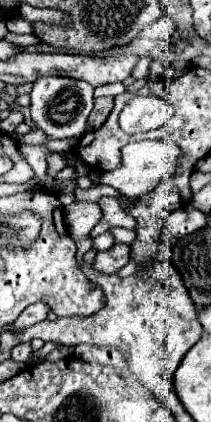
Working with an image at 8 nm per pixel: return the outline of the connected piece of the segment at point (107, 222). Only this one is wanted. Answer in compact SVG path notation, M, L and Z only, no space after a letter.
M100 198L98 204L103 216L102 220L90 232L92 238L96 238L96 236L110 230L110 228L114 228L114 226L134 230L134 220L122 210L122 206L120 206L120 202L116 198Z

